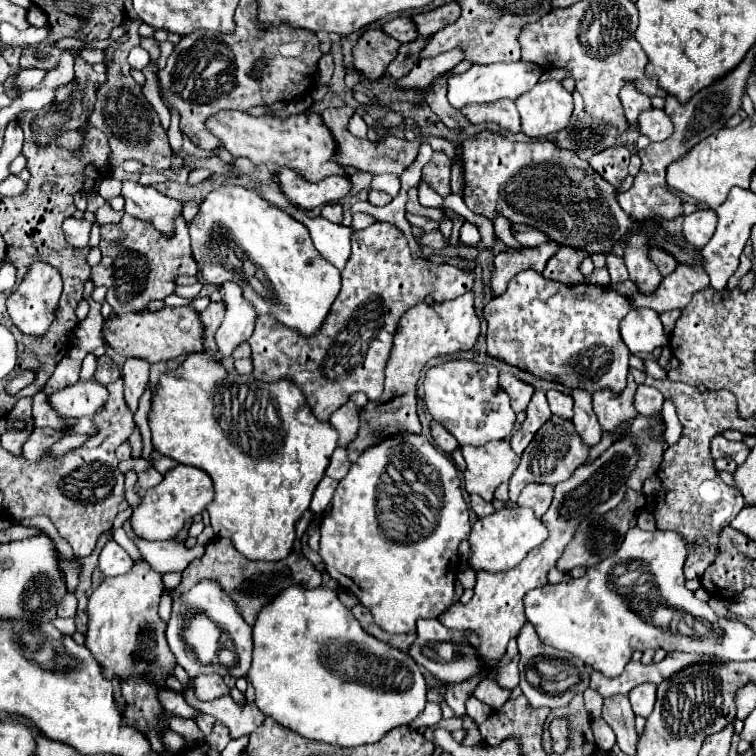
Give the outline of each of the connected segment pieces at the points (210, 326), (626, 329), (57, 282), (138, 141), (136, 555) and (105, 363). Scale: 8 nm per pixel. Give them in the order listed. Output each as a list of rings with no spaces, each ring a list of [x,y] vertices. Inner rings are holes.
[[[220,301],[220,303],[210,303],[202,313],[200,313],[200,321],[202,321],[202,325],[204,325],[204,337],[202,337],[202,341],[204,341],[204,349],[208,351],[208,353],[212,353],[212,355],[216,355],[216,341],[214,341],[214,333],[216,333],[216,329],[220,327],[220,323],[222,323],[222,319],[224,319],[224,303]]]
[[[644,307],[630,311],[620,321],[620,335],[632,355],[652,353],[656,347],[668,345],[668,335],[662,329],[658,313]]]
[[[32,263],[28,273],[24,275],[22,283],[18,285],[18,289],[6,301],[6,307],[8,307],[8,313],[14,321],[14,325],[26,335],[34,335],[34,337],[44,335],[52,323],[62,289],[63,282],[57,269],[50,267],[48,263]]]
[[[130,15],[128,39],[112,53],[110,65],[106,67],[106,81],[96,91],[96,103],[88,117],[88,123],[90,123],[90,127],[96,127],[108,135],[110,147],[112,147],[112,157],[110,157],[112,167],[120,167],[126,159],[136,159],[158,171],[166,171],[166,169],[170,169],[170,155],[172,155],[168,137],[166,137],[164,129],[160,127],[160,119],[158,119],[156,111],[146,101],[142,87],[132,79],[130,65],[126,61],[128,51],[140,43],[138,25],[140,25],[140,19],[136,15]]]
[[[120,527],[120,529],[114,529],[114,541],[122,547],[122,549],[126,549],[128,551],[128,555],[134,559],[134,561],[138,561],[138,559],[142,559],[142,555],[140,555],[140,551],[138,551],[138,547],[136,547],[136,543],[128,537],[128,533],[124,531],[124,527]]]
[[[102,356],[99,357],[97,359],[97,370],[94,373],[94,377],[97,380],[97,382],[99,382],[100,384],[106,386],[112,382],[114,382],[115,380],[118,379],[118,373],[114,371],[110,371],[110,364],[111,360],[106,357],[106,356]],[[104,358],[107,358],[106,360]],[[102,364],[102,368],[101,365]]]

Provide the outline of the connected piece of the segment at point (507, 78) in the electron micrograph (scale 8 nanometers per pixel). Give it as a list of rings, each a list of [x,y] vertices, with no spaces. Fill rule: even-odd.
[[[494,63],[494,65],[474,65],[472,69],[452,75],[448,79],[448,101],[452,107],[462,109],[468,103],[492,103],[496,99],[518,99],[526,91],[530,91],[542,75],[542,69],[534,63]]]

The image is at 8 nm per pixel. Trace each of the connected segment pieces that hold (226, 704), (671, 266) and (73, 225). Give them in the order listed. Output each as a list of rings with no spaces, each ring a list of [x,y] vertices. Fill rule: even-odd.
[[[190,687],[184,693],[184,701],[190,707],[194,707],[196,711],[212,715],[214,719],[222,721],[230,729],[232,739],[238,739],[242,735],[250,735],[256,727],[260,727],[264,723],[264,713],[256,705],[246,703],[244,707],[238,707],[230,695],[214,699],[214,701],[200,701],[194,695],[194,687]]]
[[[650,249],[650,251],[648,251],[648,259],[658,267],[658,271],[662,273],[662,277],[670,275],[670,273],[676,269],[676,261],[674,261],[666,251]]]
[[[68,217],[68,219],[64,219],[64,225],[62,225],[64,237],[72,247],[88,247],[90,229],[92,229],[92,223],[86,219]]]

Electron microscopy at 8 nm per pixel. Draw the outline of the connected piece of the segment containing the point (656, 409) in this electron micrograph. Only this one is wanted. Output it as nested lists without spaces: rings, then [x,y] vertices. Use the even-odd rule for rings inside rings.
[[[640,385],[636,391],[636,397],[634,397],[636,409],[646,417],[658,415],[662,409],[662,401],[664,401],[664,397],[660,395],[660,391],[656,391],[654,387],[646,387],[646,385]]]

